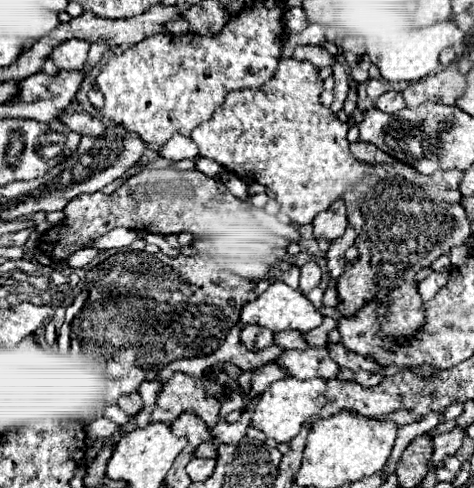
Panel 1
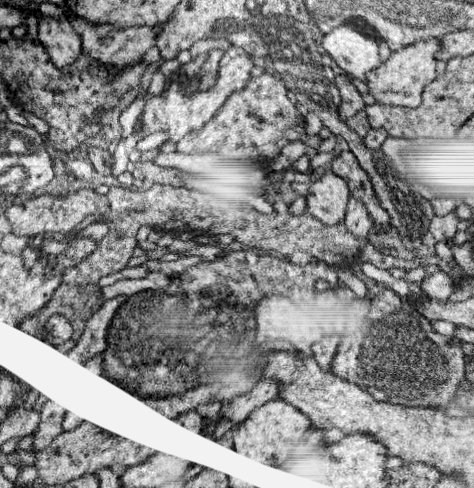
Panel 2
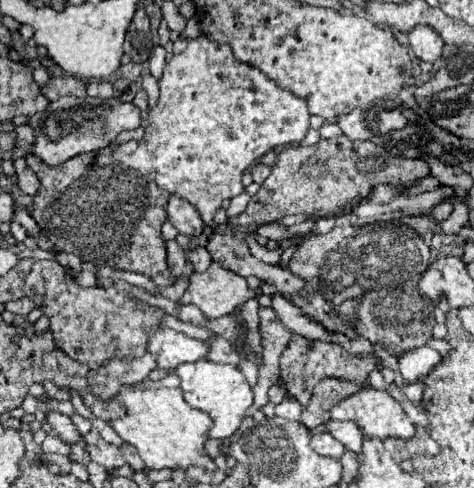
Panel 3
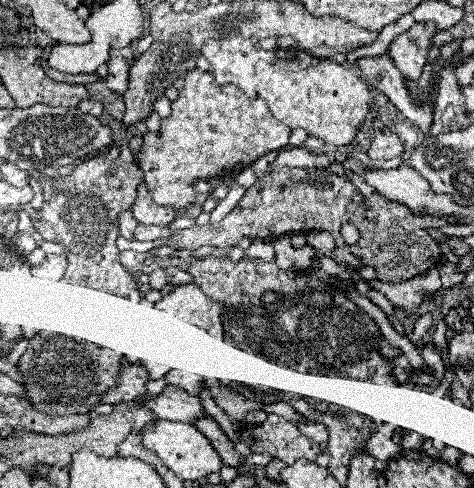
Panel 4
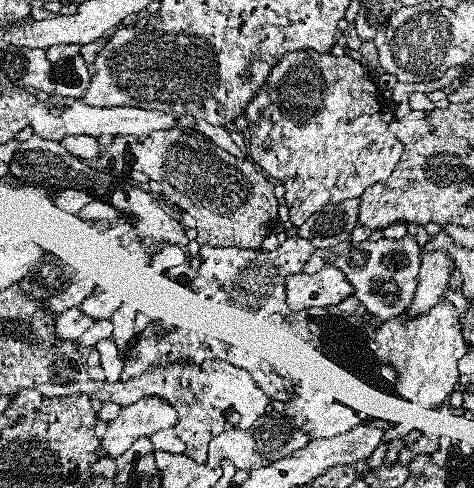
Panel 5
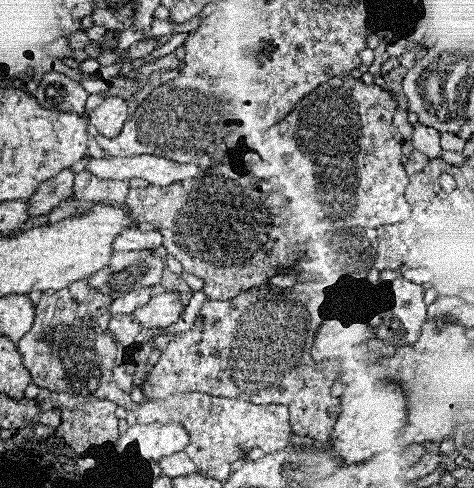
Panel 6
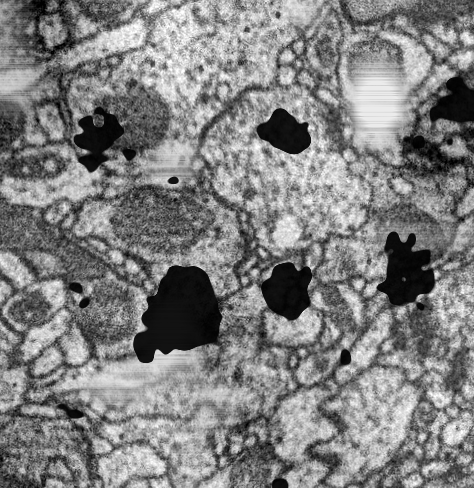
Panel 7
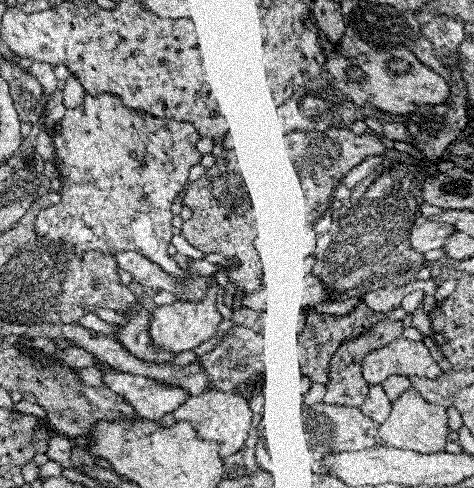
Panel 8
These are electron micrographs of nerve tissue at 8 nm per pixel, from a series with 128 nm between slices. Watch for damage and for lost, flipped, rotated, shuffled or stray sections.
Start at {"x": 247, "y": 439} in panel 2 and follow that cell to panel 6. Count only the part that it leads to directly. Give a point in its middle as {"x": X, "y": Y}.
{"x": 366, "y": 429}

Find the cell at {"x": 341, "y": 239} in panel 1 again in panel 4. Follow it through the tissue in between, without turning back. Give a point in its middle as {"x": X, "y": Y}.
{"x": 127, "y": 223}

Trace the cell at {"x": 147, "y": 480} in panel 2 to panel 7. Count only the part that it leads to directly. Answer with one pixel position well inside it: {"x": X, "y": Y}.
{"x": 250, "y": 382}

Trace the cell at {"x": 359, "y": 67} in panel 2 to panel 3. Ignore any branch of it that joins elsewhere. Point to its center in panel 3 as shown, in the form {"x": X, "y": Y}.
{"x": 87, "y": 41}

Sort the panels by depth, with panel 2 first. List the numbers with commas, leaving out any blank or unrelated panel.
2, 4, 1, 3, 8, 7, 5, 6

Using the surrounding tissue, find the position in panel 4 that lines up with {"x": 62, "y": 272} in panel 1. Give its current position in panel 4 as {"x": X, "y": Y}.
{"x": 402, "y": 286}

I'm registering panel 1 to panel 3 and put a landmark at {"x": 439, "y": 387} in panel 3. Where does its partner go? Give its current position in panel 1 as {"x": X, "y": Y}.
{"x": 79, "y": 423}

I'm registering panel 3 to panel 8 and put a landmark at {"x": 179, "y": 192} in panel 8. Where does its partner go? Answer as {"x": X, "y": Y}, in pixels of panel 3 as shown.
{"x": 253, "y": 157}

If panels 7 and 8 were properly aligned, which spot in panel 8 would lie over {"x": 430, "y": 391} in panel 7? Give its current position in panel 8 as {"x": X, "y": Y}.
{"x": 57, "y": 437}

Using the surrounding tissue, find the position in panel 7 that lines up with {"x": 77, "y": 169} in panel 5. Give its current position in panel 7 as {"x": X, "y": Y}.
{"x": 53, "y": 233}

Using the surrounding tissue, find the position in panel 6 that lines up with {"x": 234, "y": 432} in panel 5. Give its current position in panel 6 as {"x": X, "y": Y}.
{"x": 250, "y": 467}

